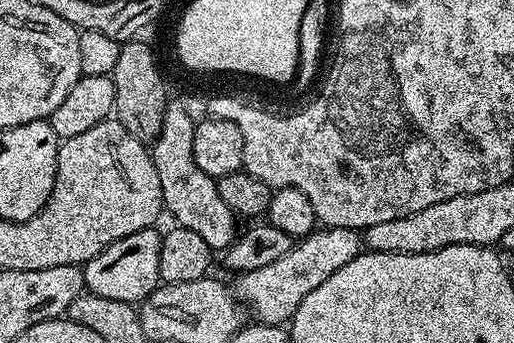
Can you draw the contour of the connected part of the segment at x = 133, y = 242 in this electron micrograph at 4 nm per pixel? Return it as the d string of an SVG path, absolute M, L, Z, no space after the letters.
M152 227L133 231L133 235L125 235L125 239L117 239L117 243L105 247L105 251L101 251L92 261L82 266L86 292L105 295L105 299L121 299L132 303L146 301L148 295L161 284L159 264L163 238L160 230L157 230L158 228Z

